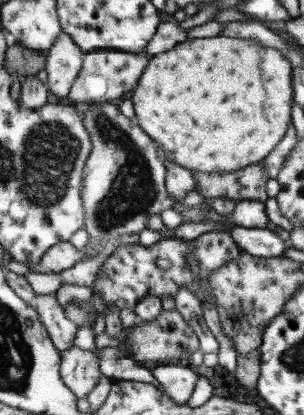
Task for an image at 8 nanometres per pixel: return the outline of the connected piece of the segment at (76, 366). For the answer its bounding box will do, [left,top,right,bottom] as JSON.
[60,347,103,398]

